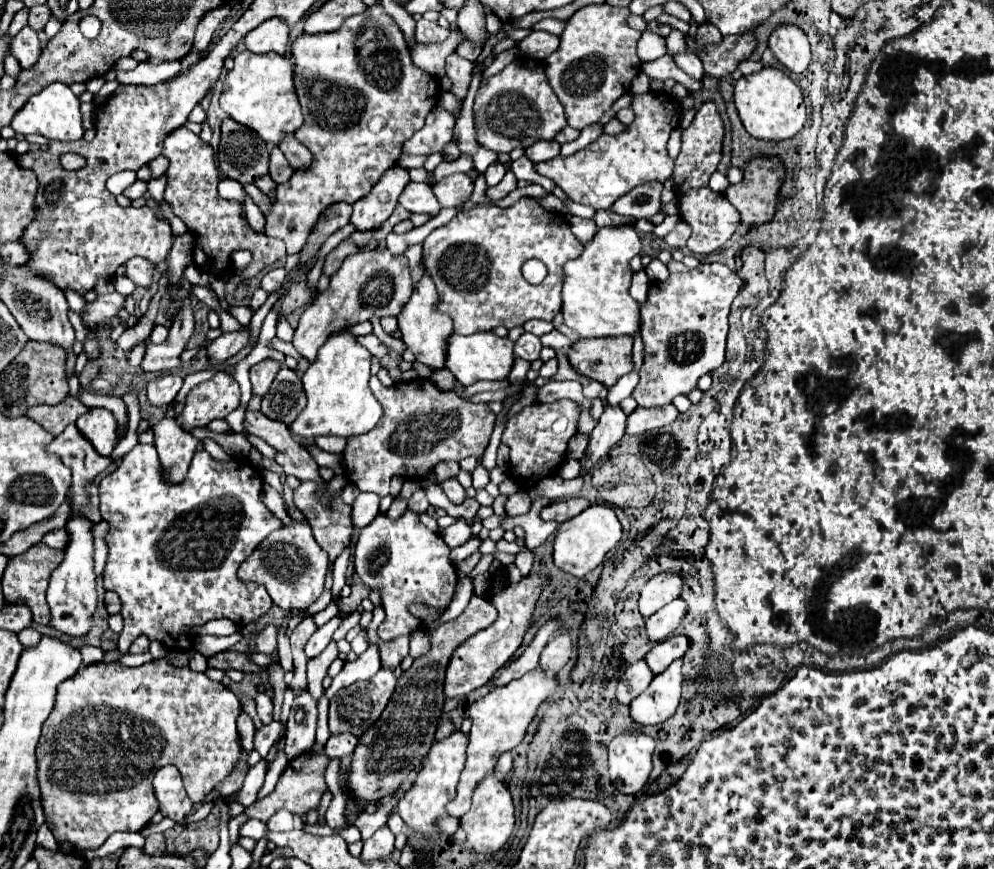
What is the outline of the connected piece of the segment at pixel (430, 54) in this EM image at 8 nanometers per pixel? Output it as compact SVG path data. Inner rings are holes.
M452 30L450 36L438 44L420 44L420 42L416 44L416 42L412 42L410 54L412 54L412 60L422 70L428 70L430 74L436 74L436 78L442 78L444 76L444 60L448 54L452 54L456 50L458 42L460 42L460 34L458 34L458 30Z

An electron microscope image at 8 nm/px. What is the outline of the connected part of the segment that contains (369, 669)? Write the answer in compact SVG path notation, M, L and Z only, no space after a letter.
M370 644L368 650L358 656L358 660L344 664L344 670L332 680L332 686L326 690L326 696L332 698L340 688L350 686L352 682L372 678L380 668L382 668L380 666L380 646Z

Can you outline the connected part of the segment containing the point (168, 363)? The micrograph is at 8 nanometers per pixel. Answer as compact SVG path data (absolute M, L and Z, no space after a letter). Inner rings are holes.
M192 292L184 296L182 308L180 308L182 320L174 318L166 342L146 344L146 354L140 364L144 372L170 372L180 366L180 354L186 348L186 342L194 332L194 312L190 306L190 298L192 298Z

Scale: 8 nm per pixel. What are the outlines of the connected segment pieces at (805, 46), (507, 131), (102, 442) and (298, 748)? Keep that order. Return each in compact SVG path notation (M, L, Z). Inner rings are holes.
M780 24L774 28L768 40L770 50L774 56L790 70L790 72L804 72L810 64L810 42L804 30L794 24Z
M530 58L510 62L500 74L482 82L474 100L474 114L478 142L494 152L510 152L512 148L528 148L538 140L554 140L568 126L564 106L550 88L542 62L536 64Z
M90 408L76 420L78 430L92 442L98 454L110 456L116 446L116 418L106 408Z
M306 688L294 698L294 704L290 710L288 730L286 730L286 756L288 756L288 760L312 750L317 728L317 716L317 702L312 698L310 690Z

